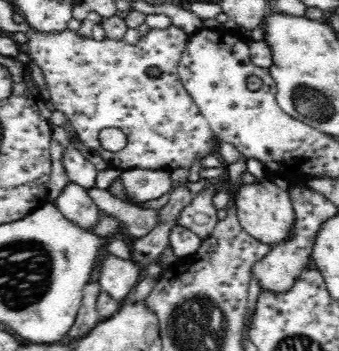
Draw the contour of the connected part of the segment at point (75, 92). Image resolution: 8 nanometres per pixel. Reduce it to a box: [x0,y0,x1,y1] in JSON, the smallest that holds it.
[23,25,218,171]

